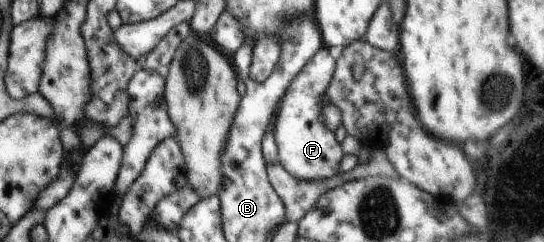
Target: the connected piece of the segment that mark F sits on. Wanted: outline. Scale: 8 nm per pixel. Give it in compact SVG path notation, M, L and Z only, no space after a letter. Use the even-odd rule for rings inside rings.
M322 45L290 82L271 128L278 147L279 163L290 175L307 182L332 177L344 155L334 131L327 128L321 118L322 97L335 74L335 59L328 50Z

